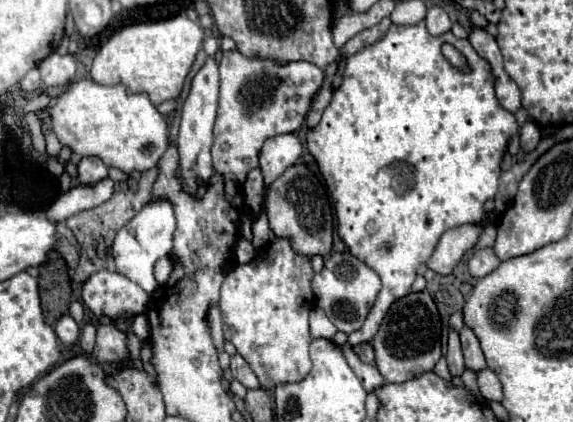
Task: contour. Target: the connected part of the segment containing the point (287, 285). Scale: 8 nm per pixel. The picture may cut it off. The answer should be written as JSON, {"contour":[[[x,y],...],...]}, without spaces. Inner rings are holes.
{"contour":[[[271,238],[269,248],[259,254],[249,264],[239,264],[235,270],[231,270],[221,286],[221,314],[223,314],[223,332],[225,340],[229,340],[237,352],[245,358],[245,362],[251,366],[255,376],[261,382],[261,388],[271,390],[279,382],[299,382],[299,378],[305,378],[311,370],[309,360],[309,310],[313,308],[313,292],[311,292],[311,278],[313,270],[307,256],[295,254],[291,248],[291,242],[283,238]]]}

